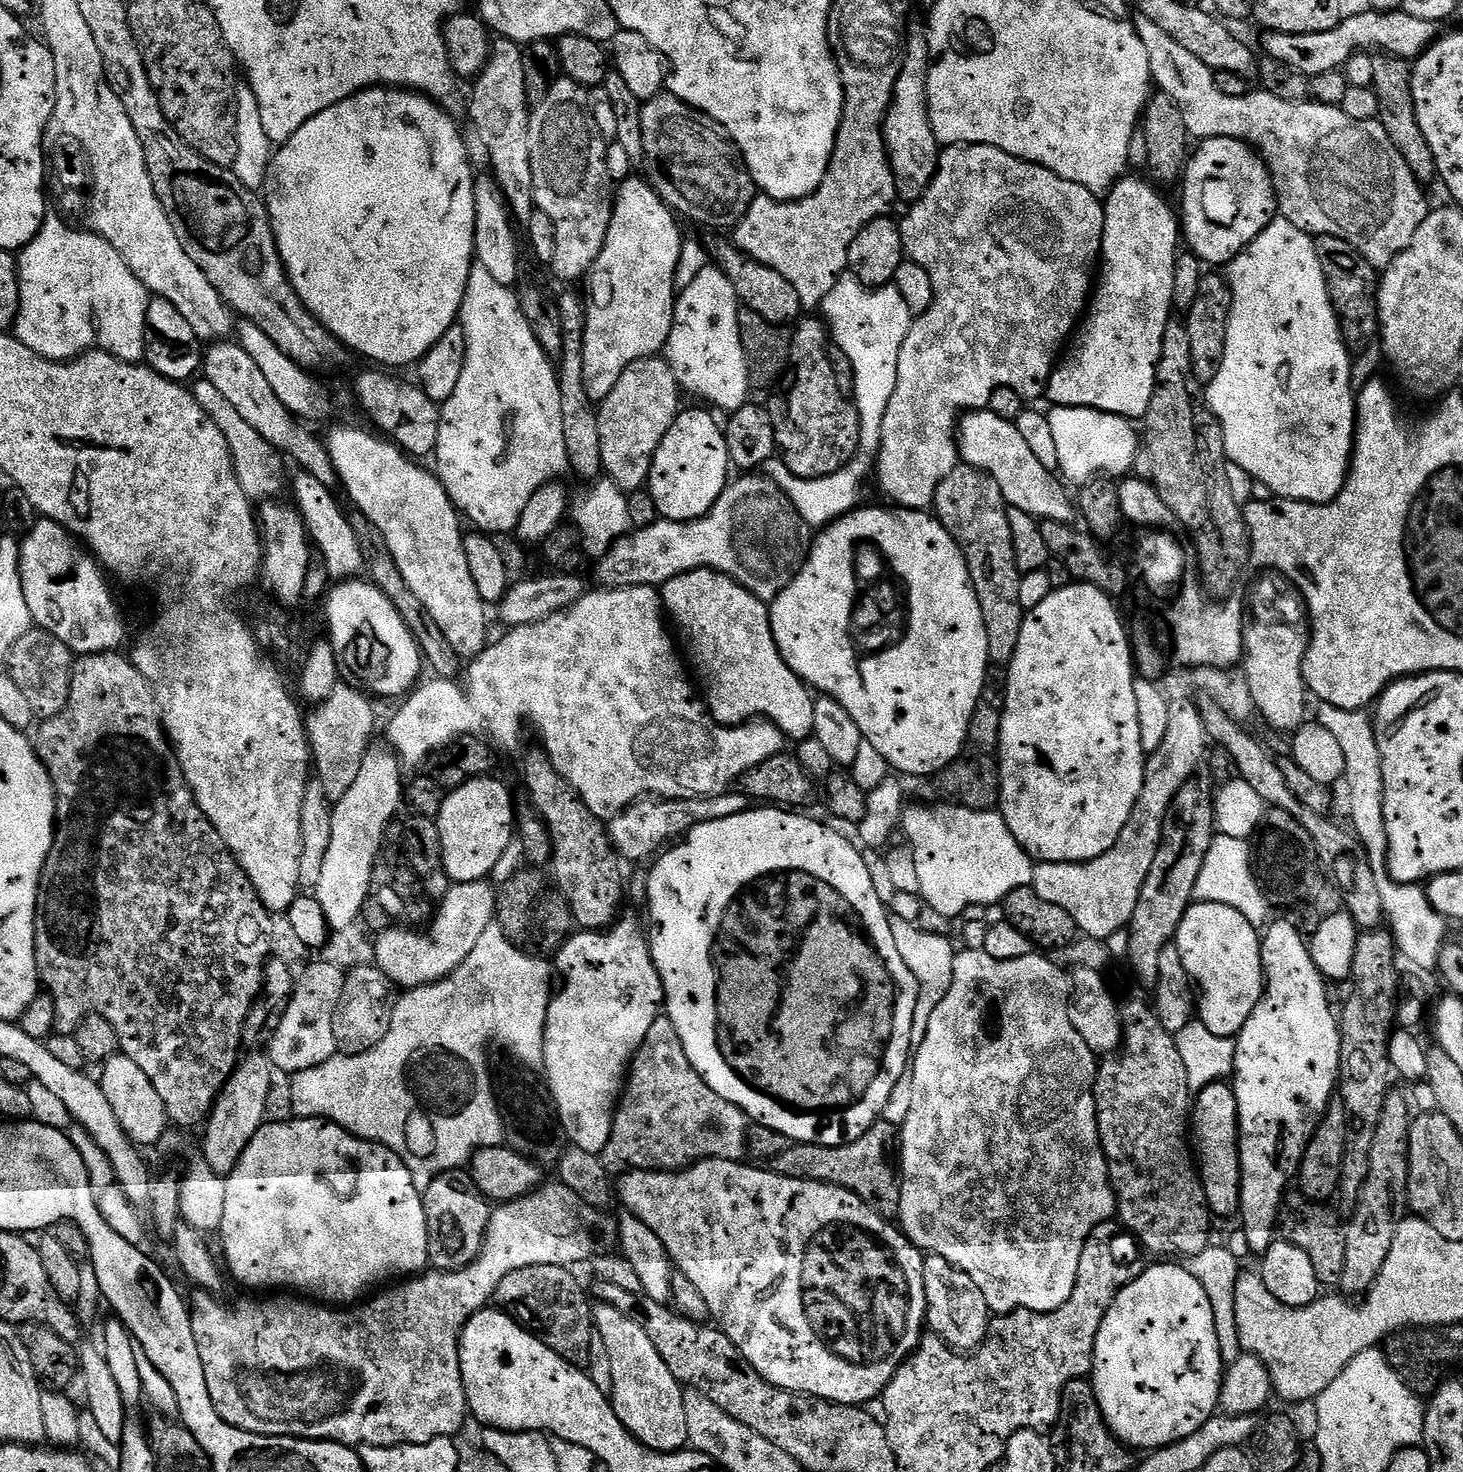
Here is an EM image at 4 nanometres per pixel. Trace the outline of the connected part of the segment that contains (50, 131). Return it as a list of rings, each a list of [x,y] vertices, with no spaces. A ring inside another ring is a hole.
[[[57,104],[44,131],[44,174],[46,200],[51,215],[65,222],[77,220],[72,222],[86,225],[87,231],[92,232],[94,238],[104,240],[104,232],[100,232],[100,224],[96,224],[96,160],[92,160],[88,144],[84,144],[80,136],[72,136],[72,132],[60,124],[60,107]]]

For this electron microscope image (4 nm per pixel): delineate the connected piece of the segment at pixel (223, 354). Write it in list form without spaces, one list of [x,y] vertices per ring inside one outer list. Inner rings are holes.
[[[228,340],[213,343],[205,351],[202,374],[229,399],[234,410],[258,431],[266,442],[270,442],[273,448],[285,457],[292,456],[301,471],[309,472],[327,488],[333,489],[339,483],[339,476],[329,456],[327,445],[321,439],[319,441],[307,429],[309,427],[279,401],[278,394],[271,389],[263,371],[255,365],[250,354],[242,350],[239,343]]]

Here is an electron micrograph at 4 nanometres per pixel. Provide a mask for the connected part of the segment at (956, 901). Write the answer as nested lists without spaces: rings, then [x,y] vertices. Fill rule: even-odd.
[[[941,804],[934,808],[926,808],[924,806],[912,806],[904,814],[904,832],[907,836],[908,845],[913,848],[914,856],[916,858],[916,865],[918,869],[920,881],[921,899],[929,908],[938,911],[938,914],[945,914],[947,918],[954,920],[956,916],[963,914],[967,908],[972,908],[975,904],[996,904],[1007,900],[1008,895],[1019,888],[1029,887],[1032,883],[1032,869],[1034,861],[1023,846],[1016,841],[1014,834],[1010,834],[1010,826],[1006,826],[1003,816],[996,810],[977,810],[974,808],[961,808],[959,805]]]

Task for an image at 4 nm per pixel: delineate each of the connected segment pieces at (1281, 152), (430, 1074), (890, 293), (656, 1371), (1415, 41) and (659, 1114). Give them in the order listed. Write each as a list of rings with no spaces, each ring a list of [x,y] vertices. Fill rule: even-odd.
[[[1141,15],[1135,17],[1134,23],[1138,38],[1142,38],[1148,51],[1155,87],[1178,104],[1189,137],[1209,140],[1225,136],[1243,140],[1248,147],[1254,148],[1272,175],[1276,207],[1283,219],[1313,238],[1333,236],[1350,242],[1356,253],[1377,270],[1387,268],[1398,254],[1408,249],[1414,234],[1418,234],[1418,226],[1422,226],[1428,217],[1430,203],[1420,189],[1423,188],[1421,181],[1416,179],[1410,166],[1406,166],[1406,158],[1398,154],[1394,142],[1390,142],[1390,134],[1386,134],[1379,119],[1346,118],[1346,114],[1335,104],[1284,100],[1263,90],[1249,91],[1242,98],[1230,98],[1218,90],[1212,69],[1198,62],[1190,50],[1178,46],[1178,42],[1174,42],[1162,26]]]
[[[493,923],[490,926],[486,926],[486,931],[482,933],[482,938],[478,938],[478,946],[474,946],[472,956],[466,958],[466,962],[459,964],[457,968],[445,978],[440,980],[436,984],[427,984],[421,988],[414,988],[405,991],[403,995],[397,999],[396,1009],[392,1015],[392,1021],[390,1022],[390,1030],[386,1030],[386,1038],[382,1038],[382,1042],[378,1042],[378,1046],[374,1046],[374,1050],[370,1050],[366,1054],[358,1054],[357,1056],[341,1056],[339,1054],[329,1058],[326,1062],[322,1062],[322,1066],[318,1066],[314,1070],[302,1070],[295,1073],[291,1077],[292,1080],[292,1112],[291,1115],[296,1118],[303,1118],[306,1120],[329,1120],[331,1124],[337,1124],[346,1129],[347,1132],[352,1133],[354,1136],[360,1137],[361,1140],[373,1140],[375,1144],[384,1144],[394,1154],[398,1154],[398,1158],[402,1158],[402,1162],[406,1166],[406,1170],[410,1170],[410,1174],[414,1178],[414,1186],[418,1189],[425,1190],[432,1182],[434,1182],[436,1176],[442,1175],[446,1171],[454,1171],[456,1169],[463,1169],[465,1165],[472,1159],[472,1155],[476,1153],[480,1148],[498,1148],[505,1143],[504,1139],[504,1119],[500,1116],[500,1106],[498,1103],[498,1092],[494,1087],[494,1080],[492,1084],[492,1072],[488,1069],[488,1047],[491,1044],[501,1044],[510,1055],[516,1060],[521,1060],[523,1067],[528,1070],[536,1070],[544,1063],[544,1031],[546,1030],[546,1018],[548,1017],[548,1003],[551,1002],[554,995],[554,987],[552,988],[552,976],[554,980],[554,968],[547,959],[537,958],[535,956],[527,956],[524,952],[520,952],[515,946],[504,937],[504,931],[502,926],[498,923]]]
[[[852,274],[841,276],[834,290],[826,294],[822,316],[831,339],[854,366],[854,403],[860,415],[863,447],[879,449],[886,406],[898,382],[898,350],[902,350],[914,318],[896,287],[867,288]]]
[[[597,1303],[594,1308],[595,1335],[606,1342],[606,1354],[610,1354],[610,1370],[614,1370],[614,1386],[610,1393],[612,1409],[618,1414],[622,1426],[638,1442],[656,1452],[674,1452],[688,1444],[686,1434],[686,1410],[684,1393],[679,1380],[670,1374],[666,1362],[654,1350],[654,1342],[638,1322],[626,1318],[622,1310]]]
[[[1363,10],[1357,16],[1349,15],[1334,30],[1322,34],[1282,34],[1281,32],[1263,33],[1260,44],[1264,47],[1263,55],[1270,60],[1277,60],[1290,66],[1296,72],[1309,78],[1326,74],[1326,70],[1343,69],[1348,59],[1356,54],[1368,54],[1373,50],[1397,56],[1400,60],[1415,61],[1425,48],[1435,44],[1441,35],[1441,25],[1426,22],[1423,18],[1413,18],[1402,10],[1395,12],[1374,12]],[[1352,16],[1352,17],[1351,17]],[[1376,48],[1376,49],[1371,49]]]
[[[661,1014],[650,1026],[642,1046],[632,1057],[626,1083],[612,1117],[610,1142],[599,1158],[610,1174],[625,1172],[674,1172],[694,1152],[722,1154],[722,1160],[745,1159],[750,1121],[742,1109],[726,1102],[694,1070],[674,1022]],[[720,1126],[720,1138],[710,1132]]]

